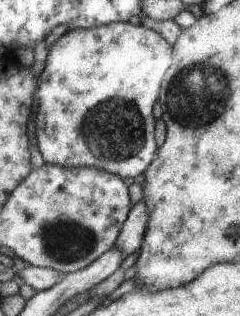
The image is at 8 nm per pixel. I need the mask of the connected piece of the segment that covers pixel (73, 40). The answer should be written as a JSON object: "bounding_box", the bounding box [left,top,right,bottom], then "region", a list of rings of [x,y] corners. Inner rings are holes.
{"bounding_box":[35,22,171,179],"region":[[[113,22],[91,28],[73,28],[67,30],[57,41],[49,47],[43,73],[39,76],[39,107],[37,117],[35,117],[36,135],[39,142],[39,149],[45,162],[65,166],[66,168],[93,168],[106,171],[110,174],[118,175],[121,179],[137,177],[145,173],[150,163],[155,159],[155,153],[158,153],[157,140],[153,131],[155,131],[155,117],[153,117],[153,105],[157,103],[159,87],[163,86],[166,71],[171,67],[171,47],[159,33],[147,29],[143,24],[133,25],[130,22]]]}

